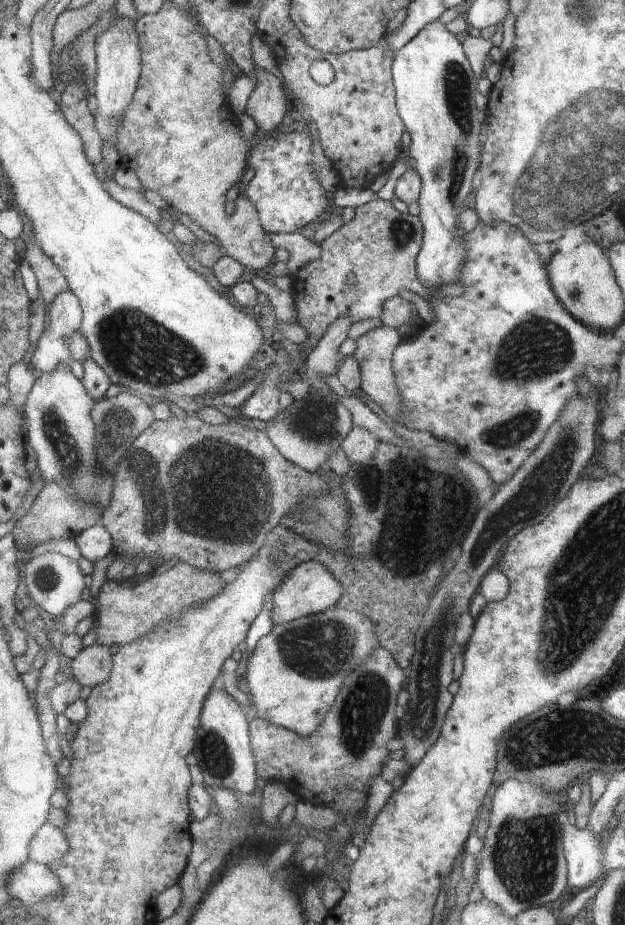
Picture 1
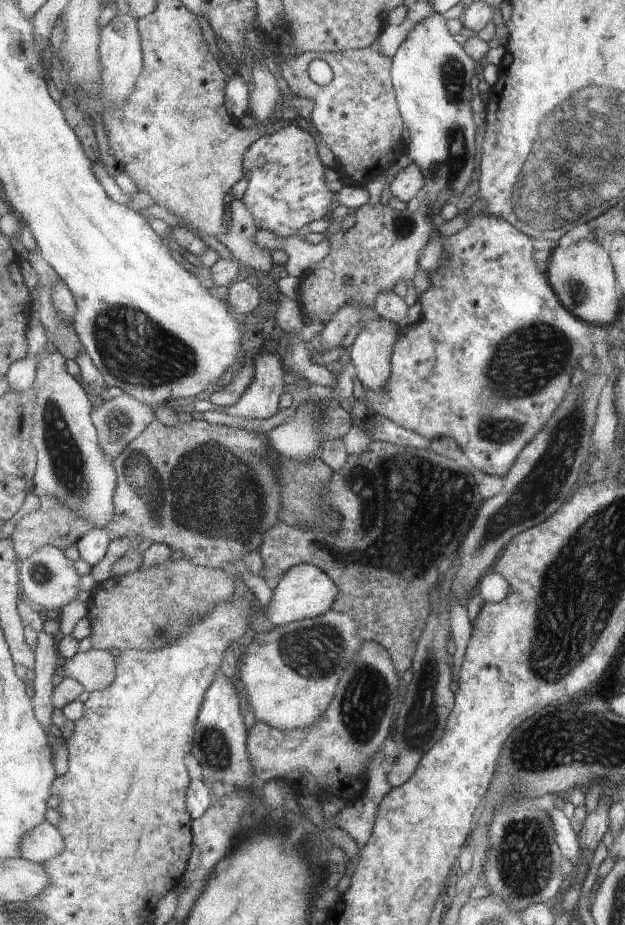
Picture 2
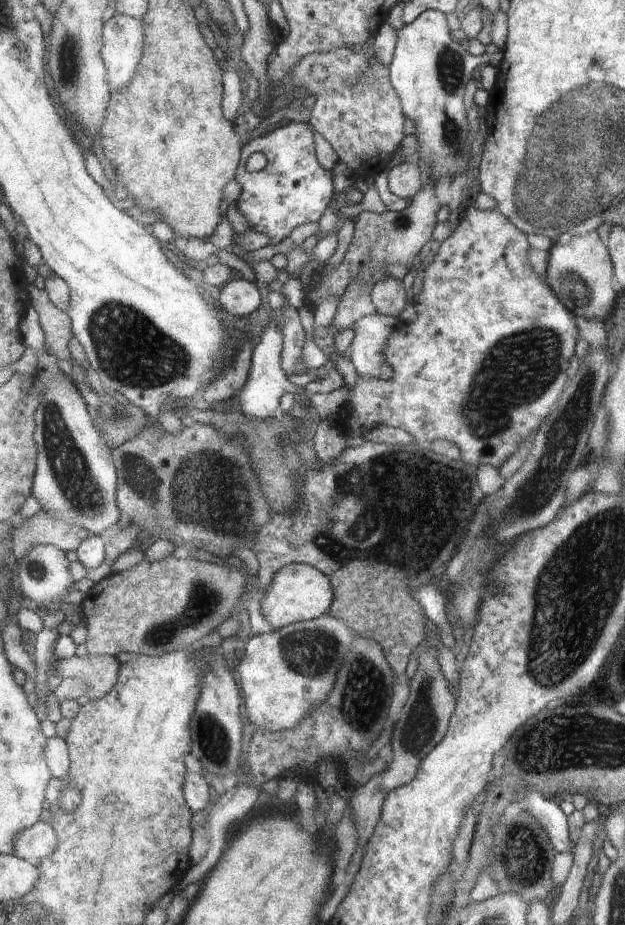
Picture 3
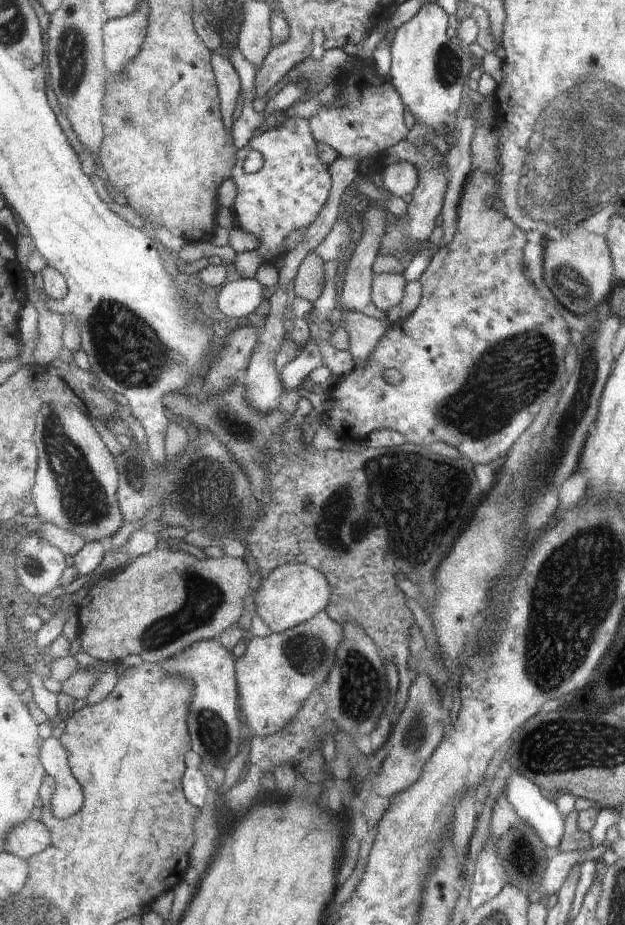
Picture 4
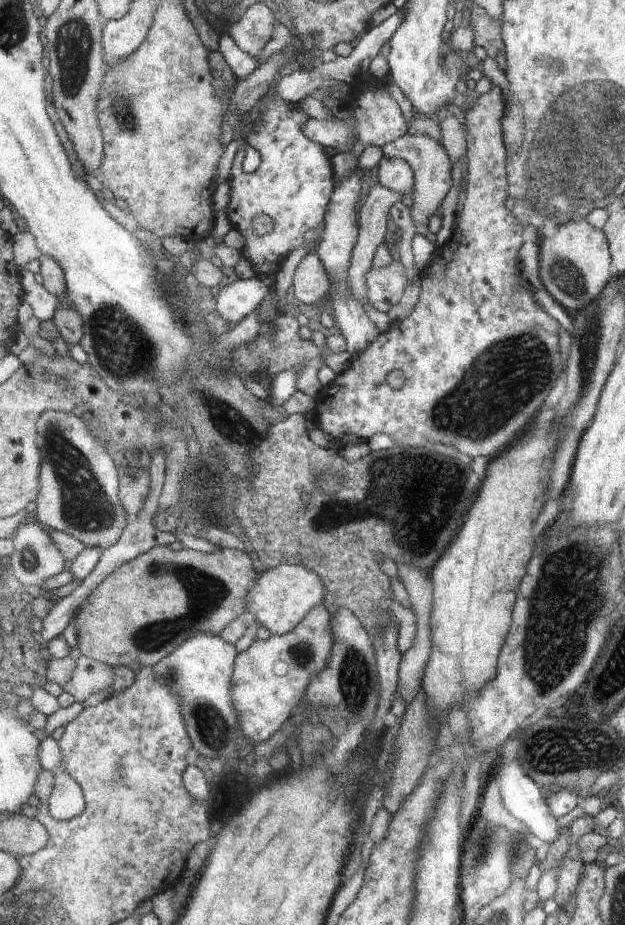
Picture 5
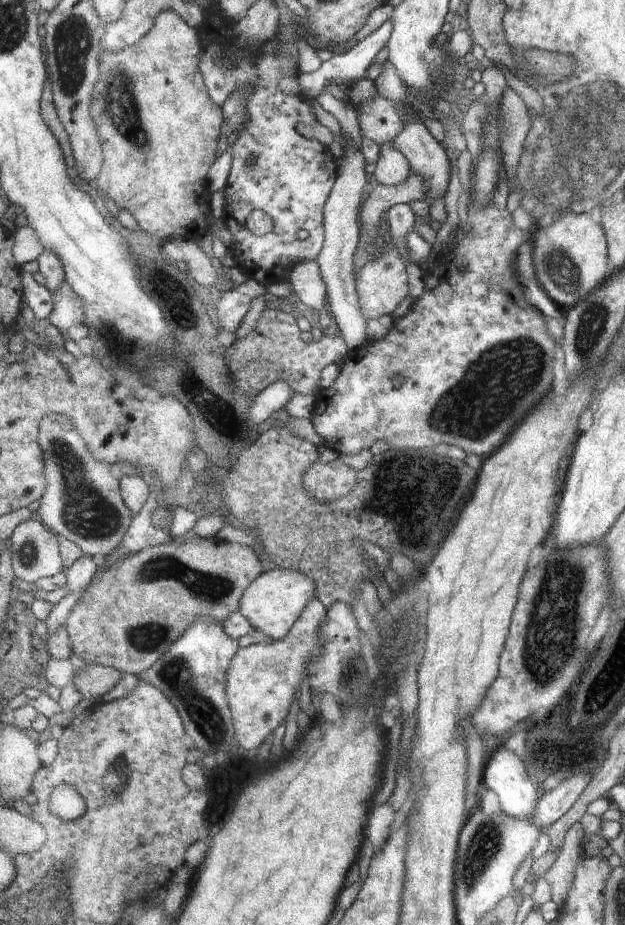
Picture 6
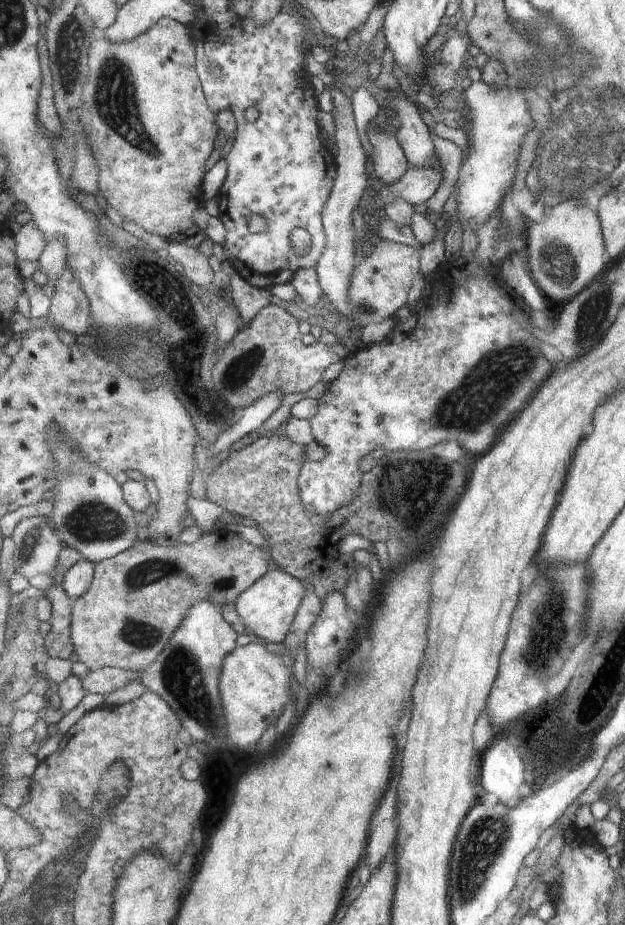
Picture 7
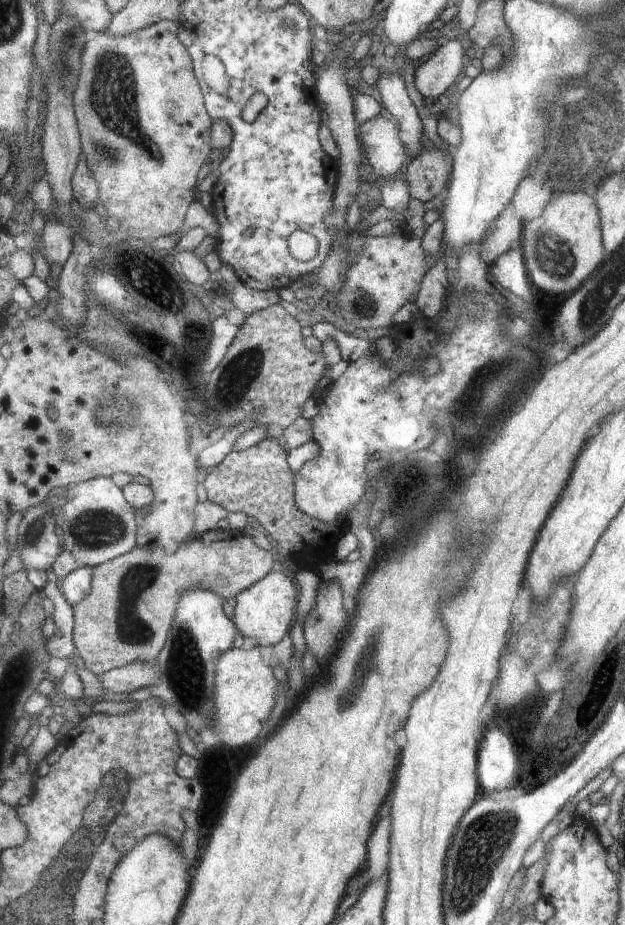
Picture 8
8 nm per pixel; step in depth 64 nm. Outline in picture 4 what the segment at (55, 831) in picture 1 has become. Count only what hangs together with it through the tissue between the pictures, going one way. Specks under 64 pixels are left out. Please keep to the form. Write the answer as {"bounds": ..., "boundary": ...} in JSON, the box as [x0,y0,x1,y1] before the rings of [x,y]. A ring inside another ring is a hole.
{"bounds":[7,819,54,861],"boundary":[[[32,819],[13,829],[9,835],[7,850],[25,860],[32,861],[48,851],[53,841],[54,836],[50,828],[42,820]]]}

